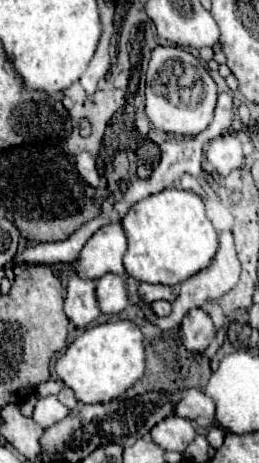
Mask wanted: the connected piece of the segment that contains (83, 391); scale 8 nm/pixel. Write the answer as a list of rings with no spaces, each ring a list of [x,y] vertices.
[[[118,314],[85,333],[81,333],[67,347],[65,355],[57,359],[55,371],[59,379],[73,389],[75,399],[81,403],[105,403],[111,399],[131,399],[137,395],[163,389],[147,389],[143,385],[147,359],[143,351],[141,329],[131,319],[119,318]]]

